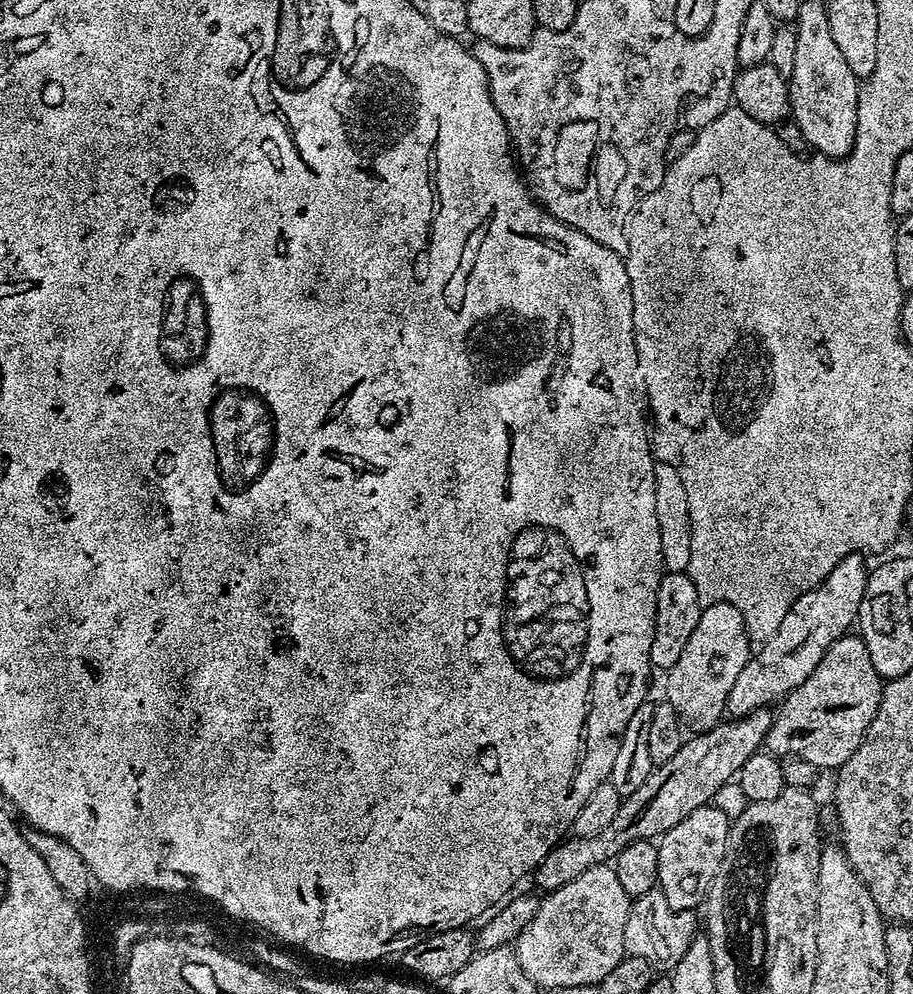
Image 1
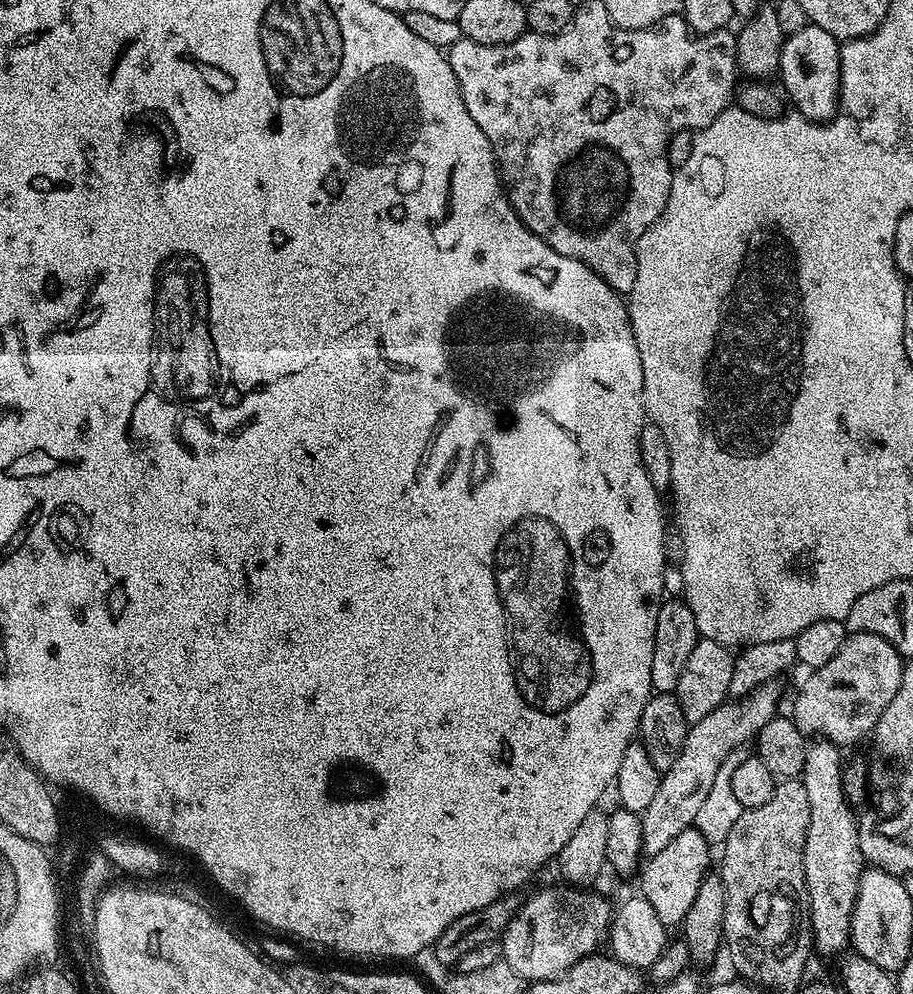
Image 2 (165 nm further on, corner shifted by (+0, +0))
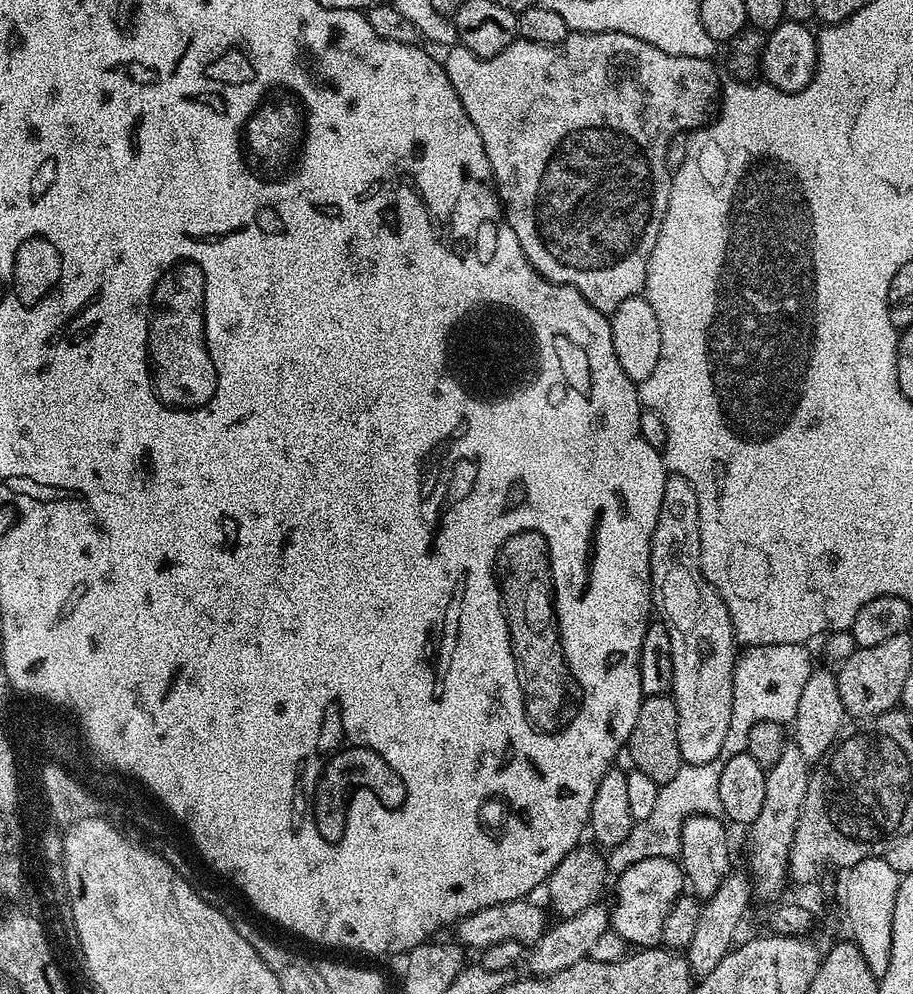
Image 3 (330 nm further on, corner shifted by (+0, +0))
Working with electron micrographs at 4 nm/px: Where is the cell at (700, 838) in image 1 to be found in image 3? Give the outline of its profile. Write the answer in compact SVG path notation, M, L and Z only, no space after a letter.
M670 856L646 858L643 862L634 862L634 866L619 873L615 880L616 901L610 904L611 931L637 949L657 947L666 914L670 914L670 906L674 906L686 888L683 868Z

